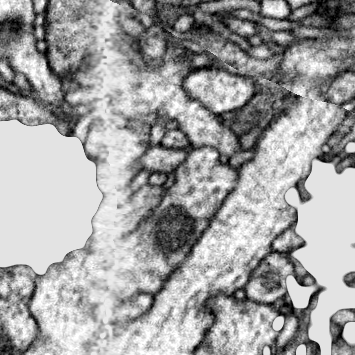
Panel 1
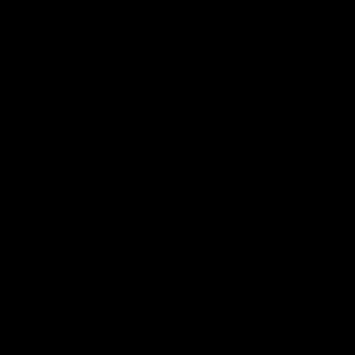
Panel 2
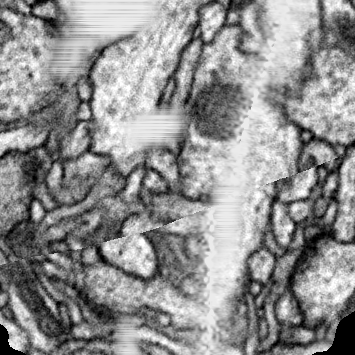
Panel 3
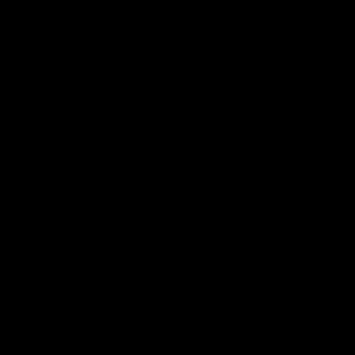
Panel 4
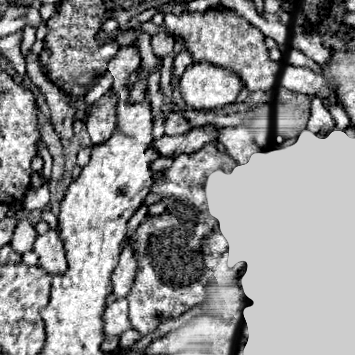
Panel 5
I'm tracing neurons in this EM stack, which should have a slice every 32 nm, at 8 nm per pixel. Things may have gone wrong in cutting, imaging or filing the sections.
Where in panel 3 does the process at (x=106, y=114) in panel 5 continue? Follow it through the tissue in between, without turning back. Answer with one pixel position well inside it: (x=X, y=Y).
(x=79, y=142)

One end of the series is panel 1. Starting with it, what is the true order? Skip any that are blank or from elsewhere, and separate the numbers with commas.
1, 3, 5

